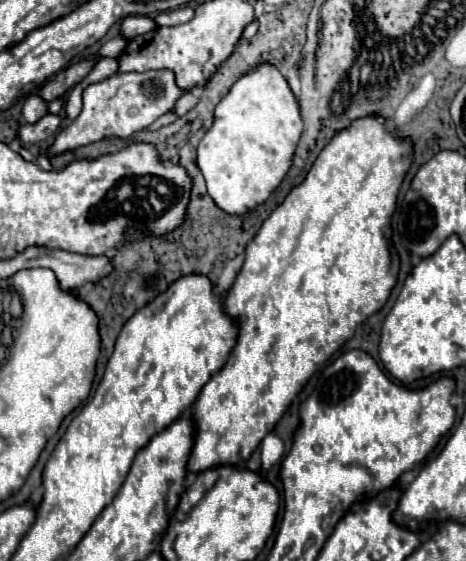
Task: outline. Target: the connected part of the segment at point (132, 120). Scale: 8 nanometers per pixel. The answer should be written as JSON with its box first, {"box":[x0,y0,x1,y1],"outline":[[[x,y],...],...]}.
{"box":[38,71,184,155],"outline":[[[146,71],[146,73],[122,73],[112,75],[100,83],[92,83],[84,89],[84,107],[82,113],[72,121],[70,127],[60,131],[54,143],[46,151],[38,151],[38,155],[62,155],[74,151],[78,147],[108,139],[120,137],[126,139],[136,131],[146,129],[160,115],[168,113],[176,99],[184,95],[182,89],[176,87],[174,75],[170,71]]]}

